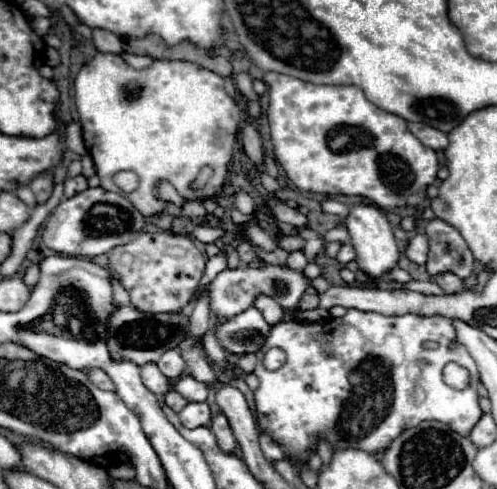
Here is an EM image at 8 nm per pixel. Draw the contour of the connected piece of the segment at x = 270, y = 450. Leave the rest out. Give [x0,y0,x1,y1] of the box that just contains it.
[260,433,284,461]

